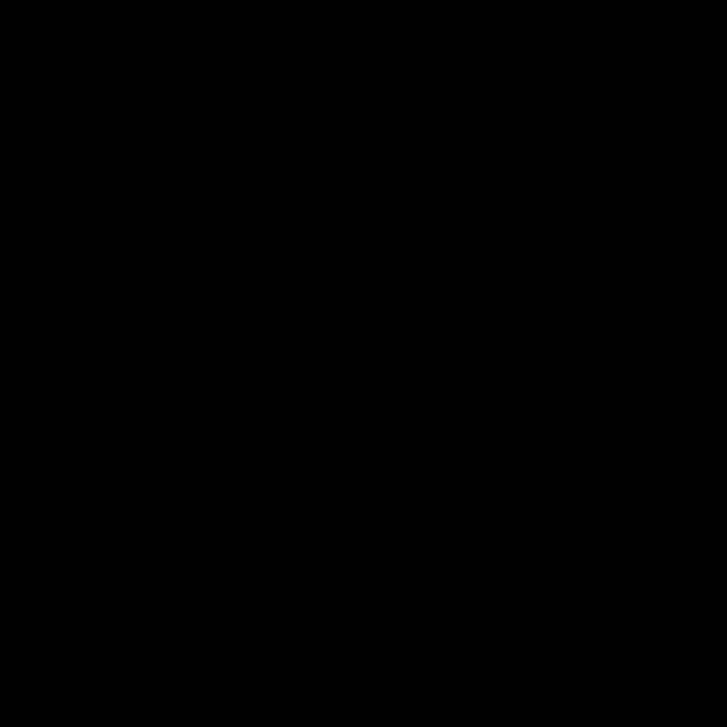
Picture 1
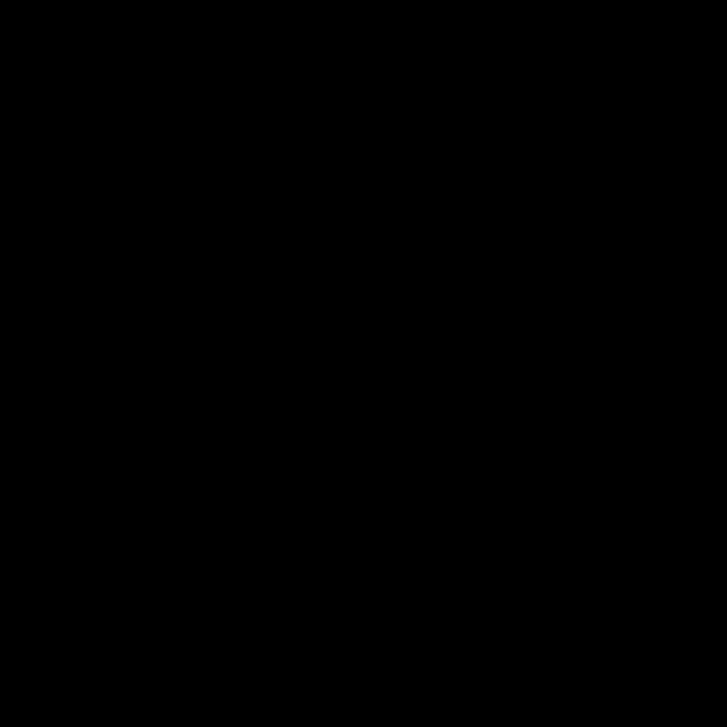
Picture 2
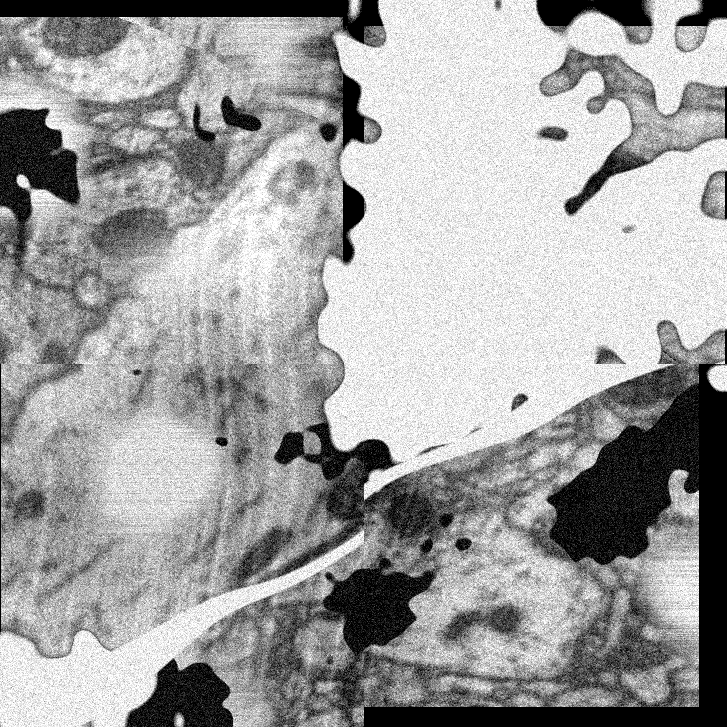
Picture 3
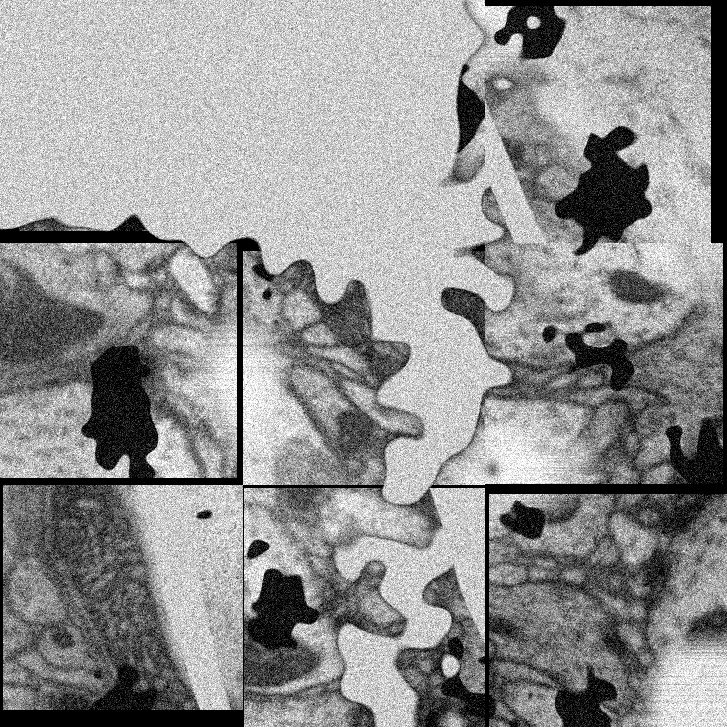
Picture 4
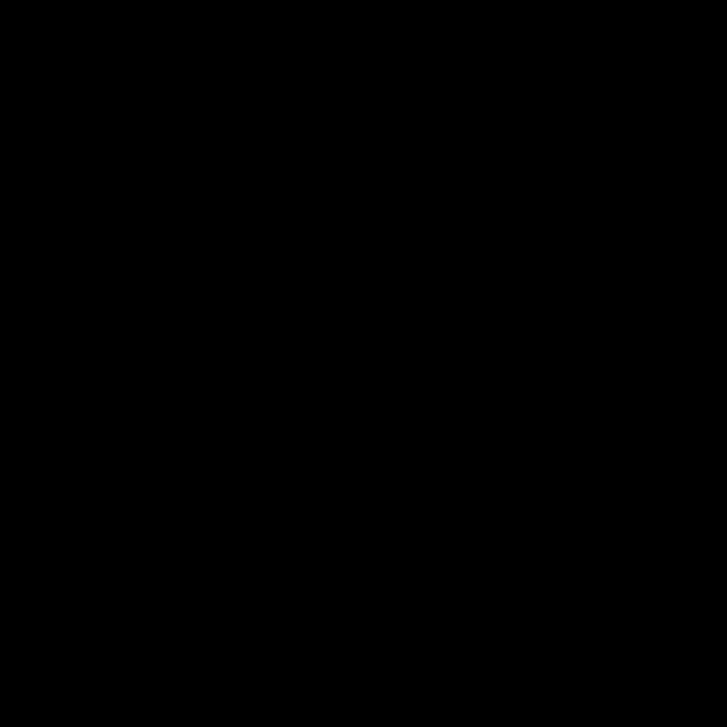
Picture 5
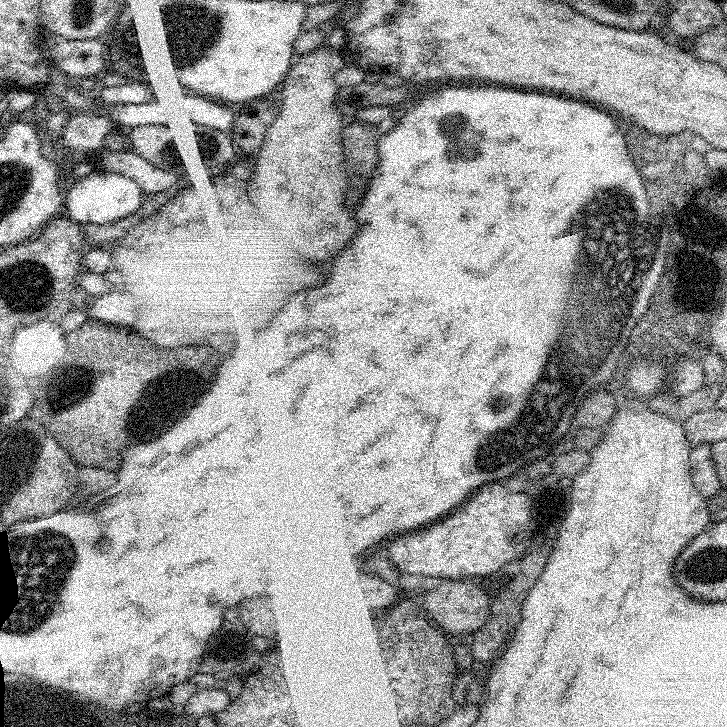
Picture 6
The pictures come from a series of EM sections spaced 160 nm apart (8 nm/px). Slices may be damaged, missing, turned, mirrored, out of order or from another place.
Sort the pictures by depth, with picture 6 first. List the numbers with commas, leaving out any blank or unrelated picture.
6, 3, 4

